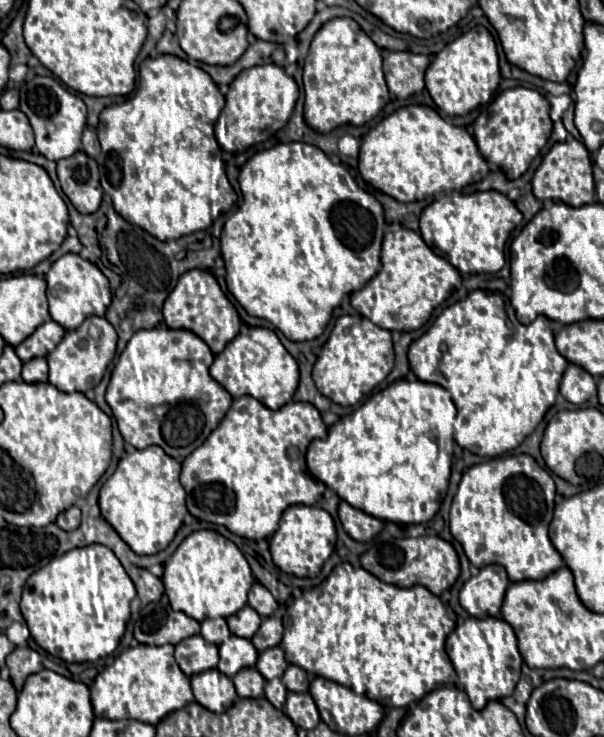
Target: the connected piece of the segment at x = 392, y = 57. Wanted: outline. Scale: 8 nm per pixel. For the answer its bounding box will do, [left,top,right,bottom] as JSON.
[384,52,430,98]

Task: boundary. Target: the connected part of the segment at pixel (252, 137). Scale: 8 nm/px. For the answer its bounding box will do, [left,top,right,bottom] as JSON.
[216,64,298,152]

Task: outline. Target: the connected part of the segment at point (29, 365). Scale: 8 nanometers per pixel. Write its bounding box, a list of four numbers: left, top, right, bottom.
[22,358,48,384]

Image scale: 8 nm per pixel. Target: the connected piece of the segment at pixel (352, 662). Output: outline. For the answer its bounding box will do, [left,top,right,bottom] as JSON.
[282,562,456,708]

